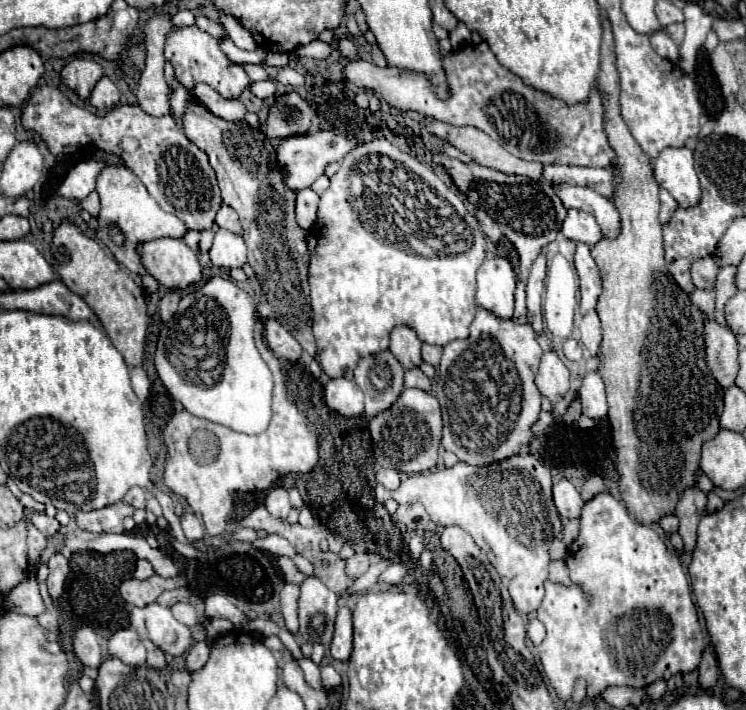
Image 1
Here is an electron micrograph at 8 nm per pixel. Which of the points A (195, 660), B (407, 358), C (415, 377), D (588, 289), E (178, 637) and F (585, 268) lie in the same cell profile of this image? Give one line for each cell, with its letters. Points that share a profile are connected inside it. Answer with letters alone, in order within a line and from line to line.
A
B
C
D F
E

